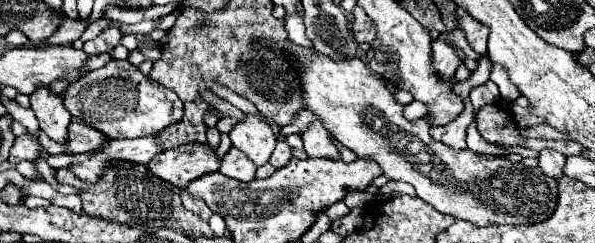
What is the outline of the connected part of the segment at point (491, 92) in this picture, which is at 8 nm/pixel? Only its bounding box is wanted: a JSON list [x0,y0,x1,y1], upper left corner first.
[470,81,500,111]

